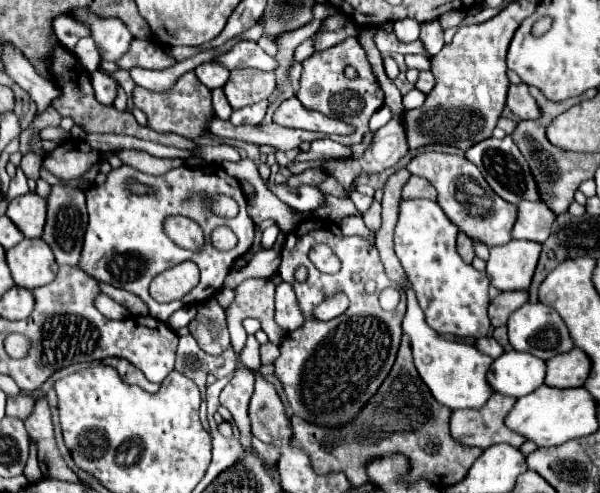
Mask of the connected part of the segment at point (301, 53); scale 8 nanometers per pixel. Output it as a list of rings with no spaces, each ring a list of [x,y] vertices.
[[[314,36],[300,44],[294,53],[294,63],[300,63],[314,53]]]

